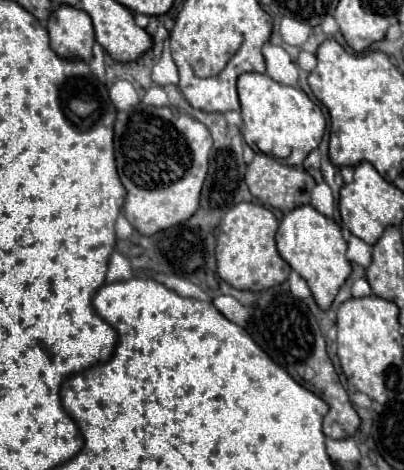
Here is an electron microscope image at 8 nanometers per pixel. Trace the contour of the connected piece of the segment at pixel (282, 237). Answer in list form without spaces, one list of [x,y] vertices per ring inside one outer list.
[[[300,205],[284,215],[276,233],[276,245],[282,259],[306,279],[316,303],[322,309],[328,309],[344,285],[348,275],[352,273],[352,265],[346,259],[346,241],[342,237],[342,229],[334,219],[318,213],[312,205]]]

